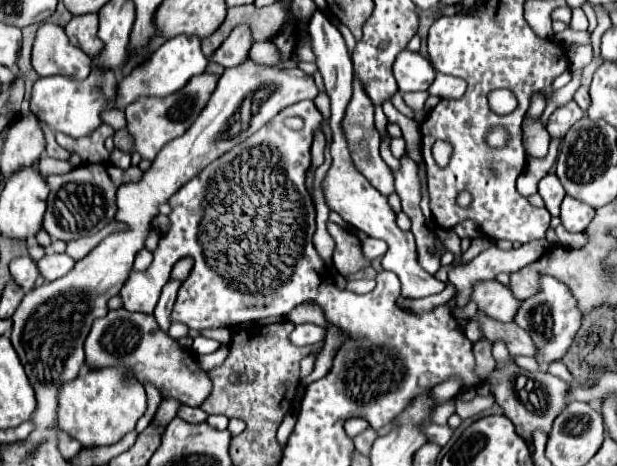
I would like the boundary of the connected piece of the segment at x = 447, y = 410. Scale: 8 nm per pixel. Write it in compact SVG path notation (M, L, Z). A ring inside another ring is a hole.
M448 400L448 402L440 404L438 408L434 408L432 414L434 414L434 420L432 422L440 424L440 426L446 426L446 420L454 414L454 400Z

